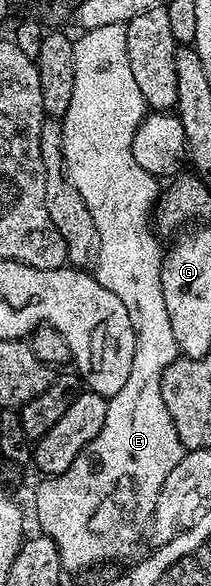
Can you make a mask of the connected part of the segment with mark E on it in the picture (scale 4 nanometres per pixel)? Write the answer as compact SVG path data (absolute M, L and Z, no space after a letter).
M122 24L97 26L86 29L83 37L74 41L76 73L73 98L68 112L61 117L63 127L63 152L66 174L85 200L96 227L97 262L99 269L93 275L129 310L129 322L133 322L135 353L129 379L117 394L107 401L105 426L73 458L73 466L59 476L40 479L35 492L35 516L39 519L38 531L53 538L59 556L67 552L79 552L79 556L67 556L64 569L75 560L87 560L83 552L91 548L87 540L87 524L91 524L91 512L99 504L99 496L111 492L111 464L123 464L127 480L135 484L141 495L152 485L161 482L181 462L185 449L169 410L165 410L165 398L161 398L161 378L174 360L180 359L177 338L173 338L173 322L169 322L169 310L165 310L165 294L161 294L161 266L165 255L164 245L152 228L153 209L161 193L161 184L150 176L133 158L133 138L145 115L141 90L133 79L129 66L129 54L125 46L126 27Z

